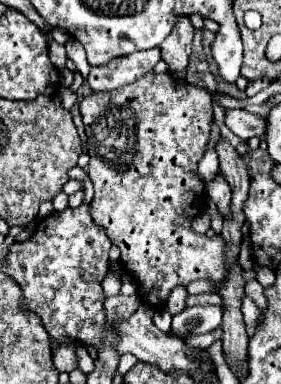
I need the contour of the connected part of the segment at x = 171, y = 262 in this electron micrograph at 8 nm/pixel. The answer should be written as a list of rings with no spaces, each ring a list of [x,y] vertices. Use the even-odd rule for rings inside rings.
[[[148,73],[144,75],[140,81],[130,83],[126,87],[120,87],[116,91],[108,91],[108,93],[90,93],[88,97],[84,97],[80,101],[80,113],[86,125],[86,135],[88,135],[88,143],[86,143],[86,153],[90,155],[90,181],[94,183],[94,199],[92,199],[92,217],[94,221],[106,229],[106,235],[112,239],[114,245],[120,247],[122,251],[122,265],[138,279],[140,287],[138,293],[140,297],[150,303],[150,305],[162,305],[168,299],[170,289],[174,289],[176,285],[188,285],[190,281],[196,279],[212,279],[216,283],[222,283],[226,277],[226,269],[224,269],[224,243],[222,239],[210,241],[204,235],[196,235],[190,229],[190,221],[194,219],[194,215],[198,215],[206,203],[204,203],[204,183],[198,177],[196,169],[198,169],[198,161],[202,159],[204,151],[206,151],[206,143],[208,143],[208,135],[210,135],[210,121],[212,121],[212,97],[206,89],[194,87],[190,83],[182,83],[182,81],[174,81],[168,77],[168,73]]]

